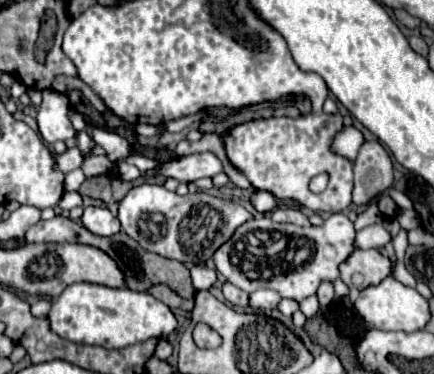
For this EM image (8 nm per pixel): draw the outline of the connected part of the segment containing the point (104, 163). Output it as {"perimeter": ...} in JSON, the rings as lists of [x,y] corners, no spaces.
{"perimeter":[[[100,155],[100,157],[88,157],[88,159],[84,161],[84,165],[82,165],[82,171],[84,171],[86,177],[94,177],[94,175],[110,173],[112,167],[114,167],[114,165],[112,165],[104,155]]]}

